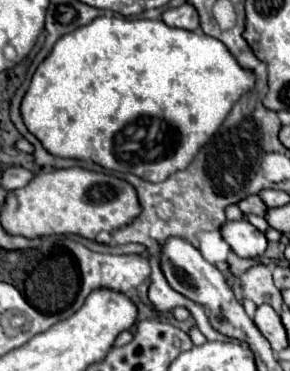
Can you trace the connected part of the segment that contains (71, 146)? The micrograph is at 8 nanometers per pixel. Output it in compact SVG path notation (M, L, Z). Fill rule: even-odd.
M98 17L86 27L78 27L70 35L64 35L54 45L52 53L38 65L30 89L24 95L22 101L22 117L32 135L36 135L42 145L56 157L68 157L68 159L82 159L82 161L94 161L106 169L120 171L120 173L134 173L146 181L164 181L174 171L186 169L192 159L198 155L198 151L208 143L208 139L218 131L222 121L228 117L234 103L240 99L242 93L250 91L254 87L254 71L246 71L240 67L240 63L230 55L228 47L202 33L202 31L186 31L178 27L166 25L162 19L116 19L116 17Z

